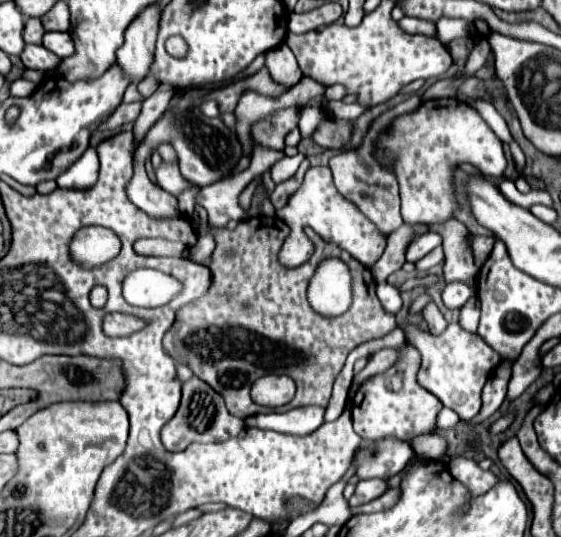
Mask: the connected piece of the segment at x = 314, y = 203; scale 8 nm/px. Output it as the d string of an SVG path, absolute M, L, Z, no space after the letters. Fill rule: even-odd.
M311 167L305 173L305 181L289 199L286 208L289 209L289 215L278 213L276 217L285 221L289 227L311 227L321 239L345 249L347 253L351 253L351 257L355 257L369 269L375 265L385 249L385 235L381 235L371 223L363 221L361 211L335 191L329 167Z

